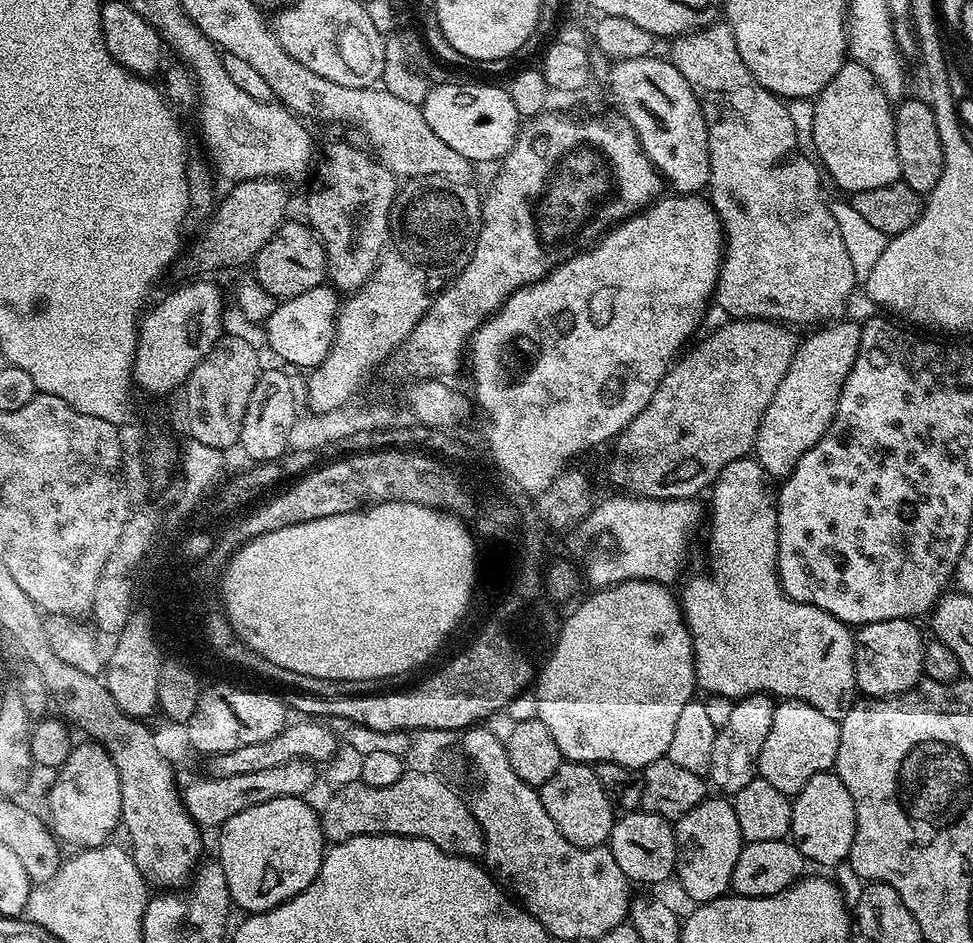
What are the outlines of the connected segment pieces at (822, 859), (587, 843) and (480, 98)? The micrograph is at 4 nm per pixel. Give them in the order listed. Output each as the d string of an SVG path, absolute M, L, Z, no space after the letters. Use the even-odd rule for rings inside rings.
M829 770L814 774L806 786L792 800L791 843L804 856L805 861L816 864L841 864L848 858L856 833L856 815L854 814L854 798L850 798L850 790Z
M564 761L554 777L539 789L541 800L557 825L559 833L576 848L597 848L610 839L616 821L613 801L605 791L595 769L585 761Z
M440 84L432 86L422 109L430 128L446 145L471 162L503 161L520 135L522 118L510 102L510 94L492 84Z

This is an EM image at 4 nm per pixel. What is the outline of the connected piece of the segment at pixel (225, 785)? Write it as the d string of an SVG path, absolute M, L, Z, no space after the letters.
M291 760L270 770L250 770L250 774L230 774L229 776L205 775L205 780L192 778L187 784L192 788L192 805L188 813L201 829L219 829L234 814L242 814L250 806L262 806L262 802L274 802L274 798L291 796L307 797L308 791L318 784L318 768L311 760Z

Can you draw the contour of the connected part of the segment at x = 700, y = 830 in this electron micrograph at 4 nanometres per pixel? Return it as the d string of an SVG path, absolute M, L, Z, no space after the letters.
M705 798L701 804L698 806L694 806L694 810L690 810L686 815L680 817L679 820L675 821L674 831L676 833L676 871L675 875L677 877L680 876L680 884L684 887L684 892L689 896L690 899L696 900L697 905L705 904L707 900L717 900L718 897L725 895L731 889L732 886L732 875L734 874L734 866L738 862L738 854L742 849L744 849L744 845L746 843L744 839L744 835L742 834L742 830L738 826L738 814L734 810L734 806L732 805L732 800L728 798L720 798L724 800L712 800L713 798Z

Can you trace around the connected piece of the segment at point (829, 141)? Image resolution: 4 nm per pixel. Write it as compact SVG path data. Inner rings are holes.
M844 63L814 101L814 156L838 187L851 194L900 180L894 108L866 66Z

